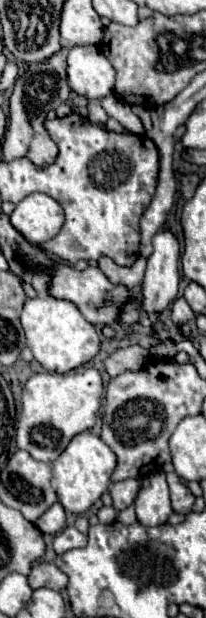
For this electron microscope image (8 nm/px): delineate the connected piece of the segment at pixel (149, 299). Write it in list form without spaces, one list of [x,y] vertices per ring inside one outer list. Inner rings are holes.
[[[164,228],[152,240],[154,252],[148,258],[144,282],[142,282],[142,308],[148,314],[164,312],[178,294],[178,258],[180,248],[174,234]]]

